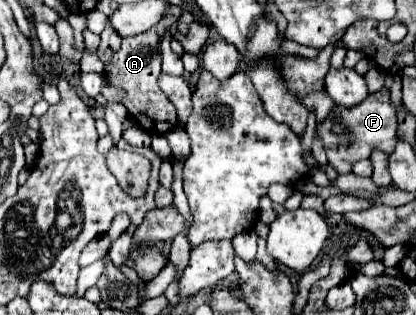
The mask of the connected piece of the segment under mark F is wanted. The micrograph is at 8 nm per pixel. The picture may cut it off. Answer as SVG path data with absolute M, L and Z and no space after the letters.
M382 87L376 93L370 93L366 97L366 101L362 101L360 105L352 107L352 109L344 109L338 107L338 117L342 117L344 125L346 125L346 135L334 135L332 123L324 121L318 125L316 135L320 137L324 151L328 155L328 163L338 171L338 175L350 173L350 165L360 161L360 159L368 159L370 153L374 149L384 149L386 153L392 153L396 143L398 143L398 133L396 133L396 109L390 103L390 89Z

